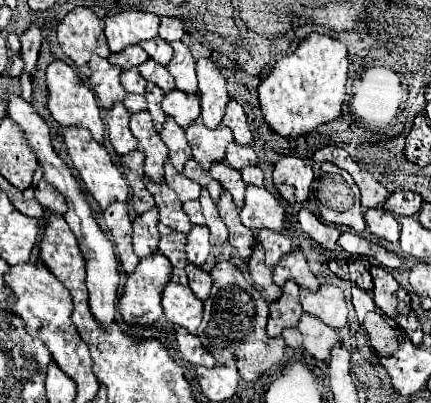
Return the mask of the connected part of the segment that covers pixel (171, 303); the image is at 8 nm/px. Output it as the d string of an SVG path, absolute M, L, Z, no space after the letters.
M170 282L162 294L162 308L168 322L186 328L190 334L196 334L202 320L202 302L194 298L188 286Z

